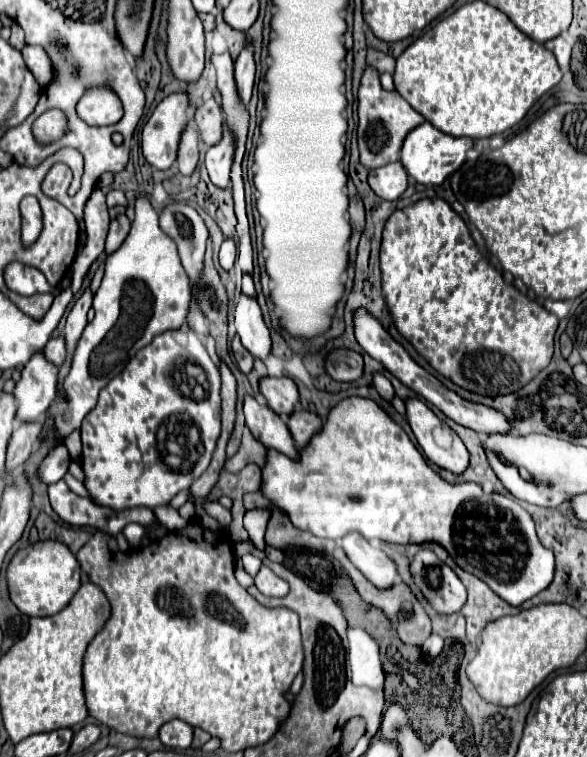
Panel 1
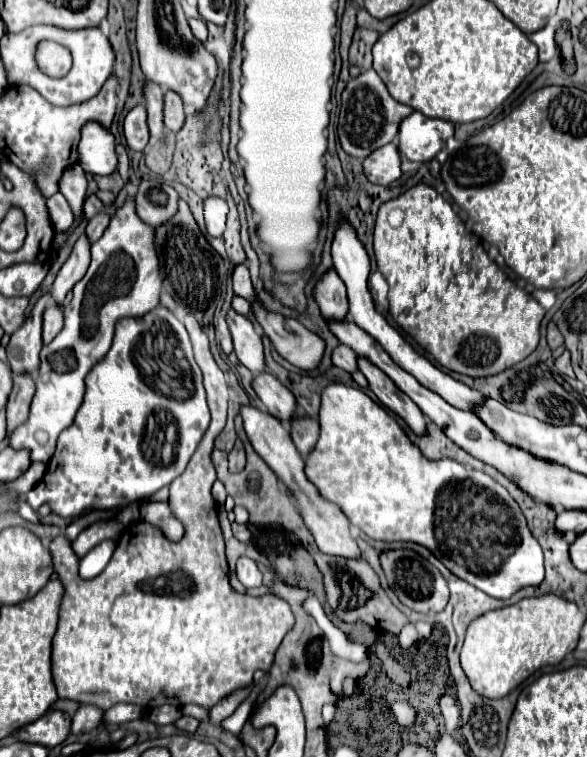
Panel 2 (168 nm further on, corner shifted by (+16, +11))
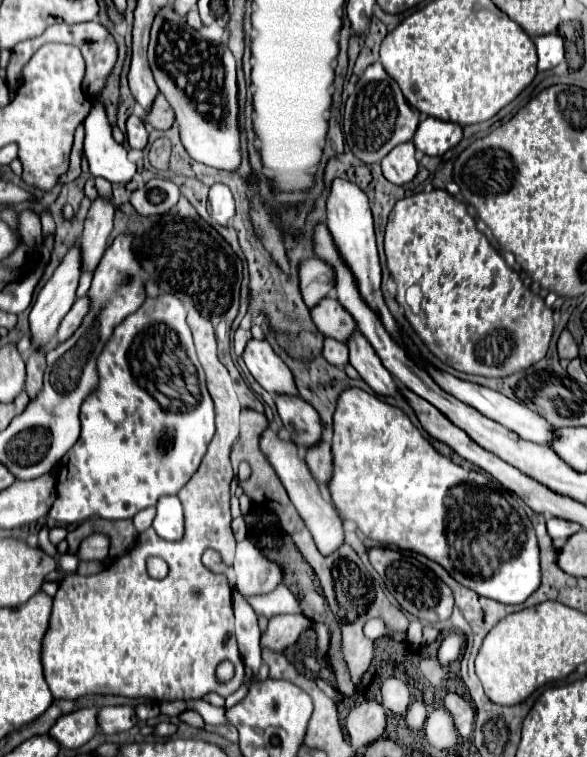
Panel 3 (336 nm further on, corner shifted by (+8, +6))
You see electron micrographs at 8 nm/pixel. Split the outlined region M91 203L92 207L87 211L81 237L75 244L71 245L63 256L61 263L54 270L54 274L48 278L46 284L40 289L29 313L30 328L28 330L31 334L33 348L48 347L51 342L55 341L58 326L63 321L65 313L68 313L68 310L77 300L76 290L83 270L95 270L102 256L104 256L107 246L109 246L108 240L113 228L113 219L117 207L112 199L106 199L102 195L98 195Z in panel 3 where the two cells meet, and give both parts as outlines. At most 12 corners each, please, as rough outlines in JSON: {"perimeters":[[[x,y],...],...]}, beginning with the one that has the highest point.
{"perimeters":[[[98,195],[79,244],[83,270],[95,270],[109,246],[116,205]],[[79,242],[40,289],[29,313],[33,348],[55,341],[77,300]]]}

